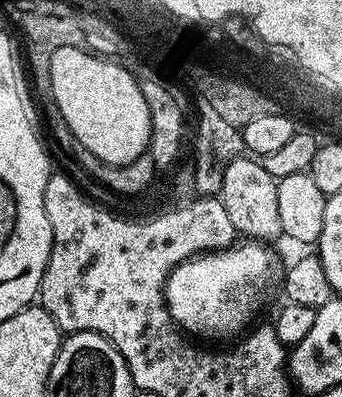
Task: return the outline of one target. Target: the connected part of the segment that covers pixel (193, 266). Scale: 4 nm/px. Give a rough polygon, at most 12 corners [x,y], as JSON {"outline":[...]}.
{"outline":[[261,241],[188,259],[169,316],[198,340],[240,336],[283,271]]}

